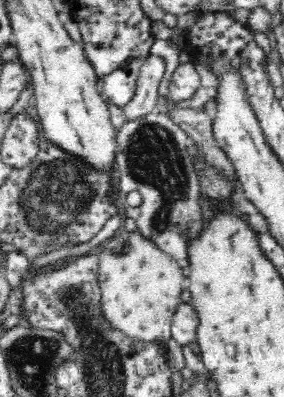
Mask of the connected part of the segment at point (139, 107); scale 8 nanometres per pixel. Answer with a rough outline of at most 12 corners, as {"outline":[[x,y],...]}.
{"outline":[[150,54],[139,67],[128,120],[156,111],[166,59]]}

